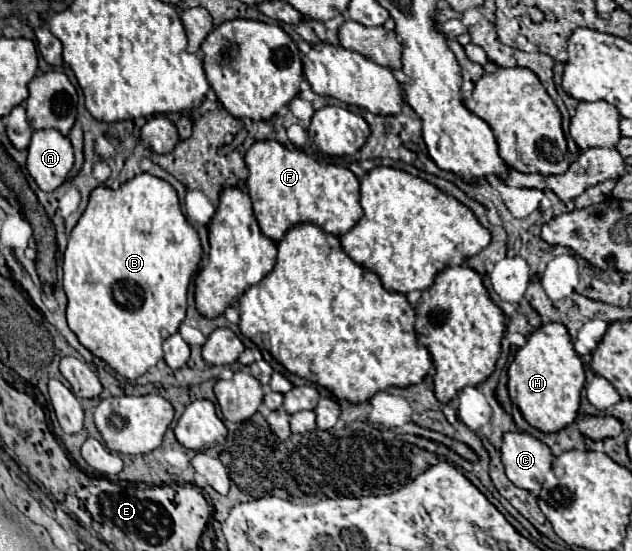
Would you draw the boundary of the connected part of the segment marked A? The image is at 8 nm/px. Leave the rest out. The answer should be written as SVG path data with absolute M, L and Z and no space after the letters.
M35 130L33 138L31 138L31 146L27 150L29 150L27 170L29 170L31 178L37 182L37 186L41 190L55 192L67 180L67 174L75 162L73 144L71 144L69 136L59 134L59 130Z

